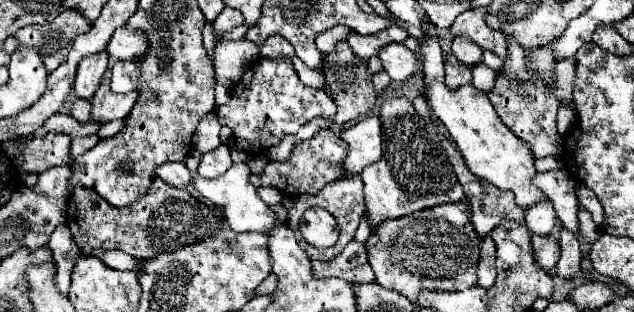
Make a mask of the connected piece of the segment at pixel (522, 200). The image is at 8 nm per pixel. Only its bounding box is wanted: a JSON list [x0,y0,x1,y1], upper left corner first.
[420,23,548,209]

